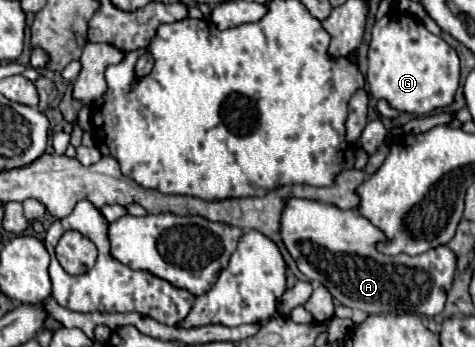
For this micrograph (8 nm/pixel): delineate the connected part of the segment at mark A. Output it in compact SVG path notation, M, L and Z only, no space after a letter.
M290 198L282 210L280 216L280 238L290 252L290 256L296 260L298 270L310 278L320 282L328 288L328 292L344 306L352 310L362 310L366 314L426 314L436 316L442 312L446 294L454 280L456 270L456 256L448 246L438 246L434 250L428 250L418 256L386 256L374 250L374 244L384 238L384 234L370 224L366 218L362 218L356 210L342 210L334 204L324 204L318 200L306 200L306 198Z

